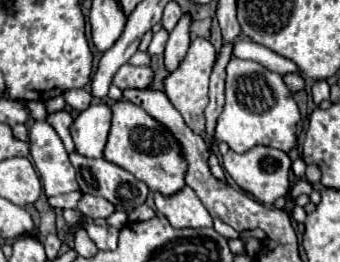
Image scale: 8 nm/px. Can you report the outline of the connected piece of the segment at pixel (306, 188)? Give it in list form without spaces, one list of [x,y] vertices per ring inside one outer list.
[[[299,178],[294,182],[290,195],[292,198],[296,198],[301,194],[310,195],[312,191],[312,185],[307,180]]]

